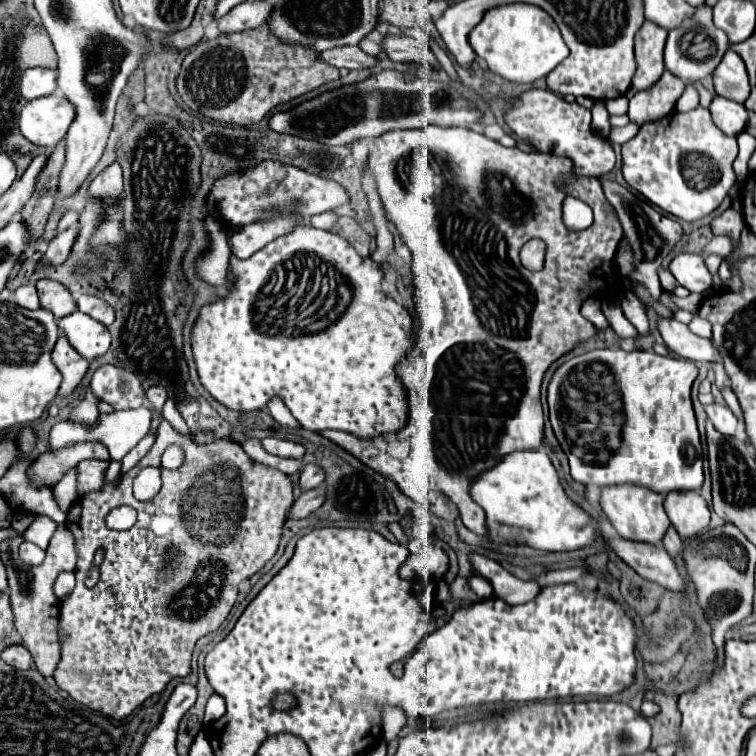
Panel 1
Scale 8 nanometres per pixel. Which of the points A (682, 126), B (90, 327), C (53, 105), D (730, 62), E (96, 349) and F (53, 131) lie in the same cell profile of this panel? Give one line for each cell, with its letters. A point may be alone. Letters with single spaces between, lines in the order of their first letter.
A
B E
C F
D

